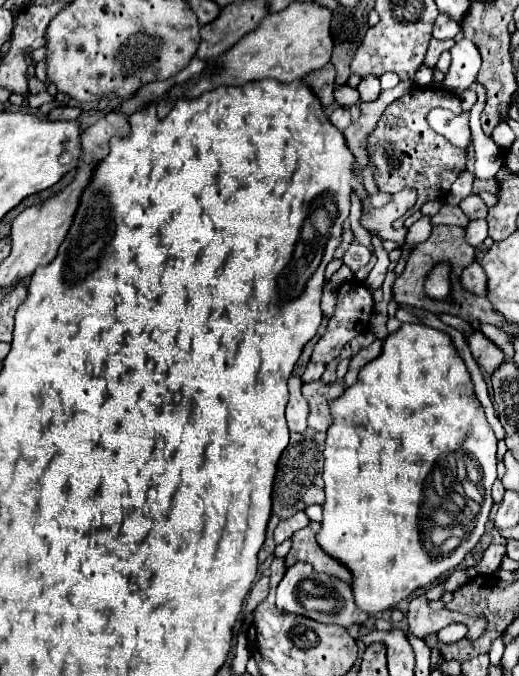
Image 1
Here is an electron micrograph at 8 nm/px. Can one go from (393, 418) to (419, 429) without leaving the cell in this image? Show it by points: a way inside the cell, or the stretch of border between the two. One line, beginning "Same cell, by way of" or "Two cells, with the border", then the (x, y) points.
Same cell, by way of (406, 424)

